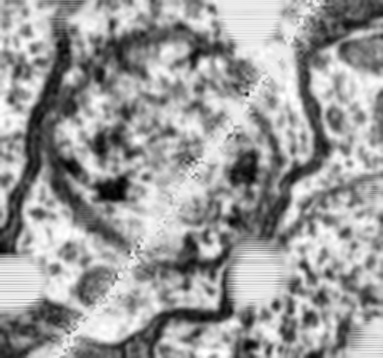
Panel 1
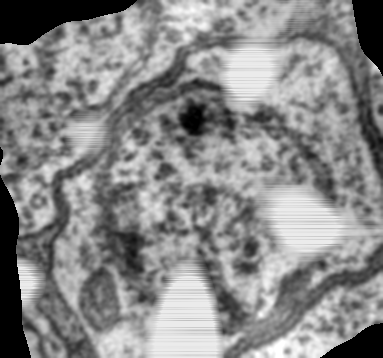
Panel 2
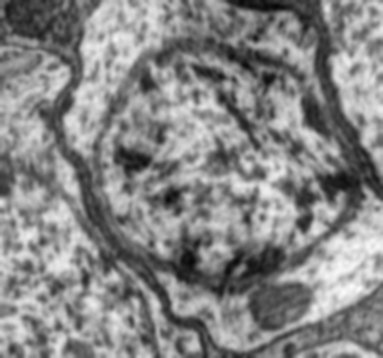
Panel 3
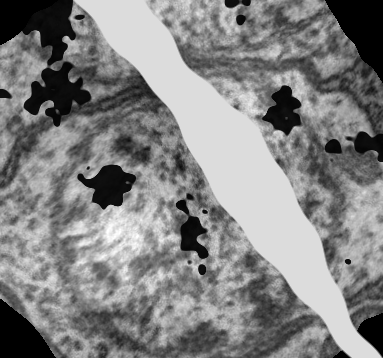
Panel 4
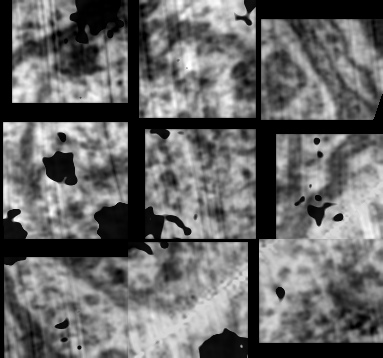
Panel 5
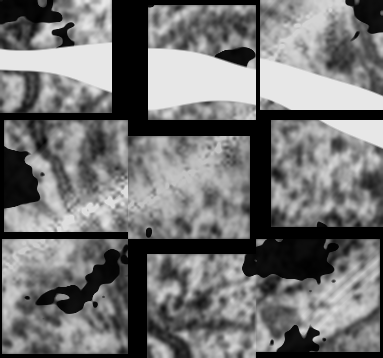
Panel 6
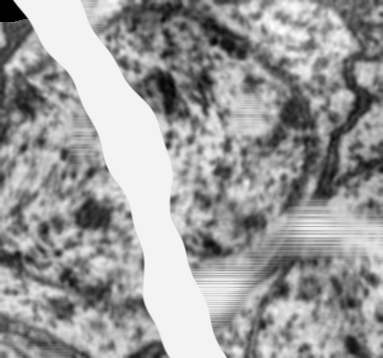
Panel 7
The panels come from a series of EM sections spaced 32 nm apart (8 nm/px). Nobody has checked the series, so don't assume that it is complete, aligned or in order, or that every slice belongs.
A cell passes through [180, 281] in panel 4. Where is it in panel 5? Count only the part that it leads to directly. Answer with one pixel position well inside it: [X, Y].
[167, 175]

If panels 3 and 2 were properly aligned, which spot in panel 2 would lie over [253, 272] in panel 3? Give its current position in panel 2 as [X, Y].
[119, 260]

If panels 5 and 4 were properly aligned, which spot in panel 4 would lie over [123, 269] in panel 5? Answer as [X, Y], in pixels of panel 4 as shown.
[86, 214]

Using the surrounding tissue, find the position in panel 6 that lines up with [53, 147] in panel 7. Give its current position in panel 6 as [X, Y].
[324, 148]

